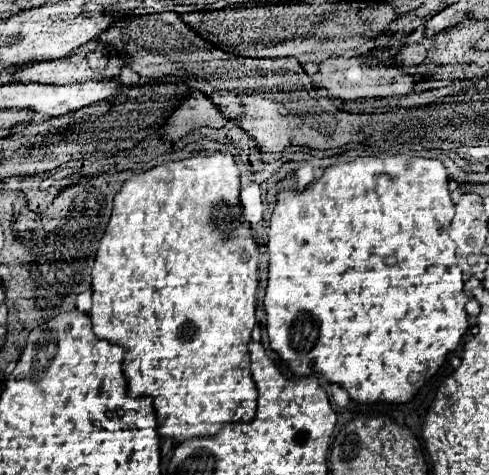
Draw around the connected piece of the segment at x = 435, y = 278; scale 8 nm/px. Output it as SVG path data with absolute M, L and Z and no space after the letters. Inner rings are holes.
M392 155L392 157L358 157L354 161L342 161L328 167L322 177L310 183L306 189L280 191L274 213L270 217L268 233L268 287L264 297L266 309L266 331L270 337L270 347L288 363L294 375L324 375L330 383L342 385L354 401L360 403L406 403L414 393L438 371L448 353L458 349L462 335L468 329L466 301L470 299L462 285L464 273L458 269L456 245L448 237L448 225L454 217L454 203L448 189L448 173L442 161L424 159L412 155Z

